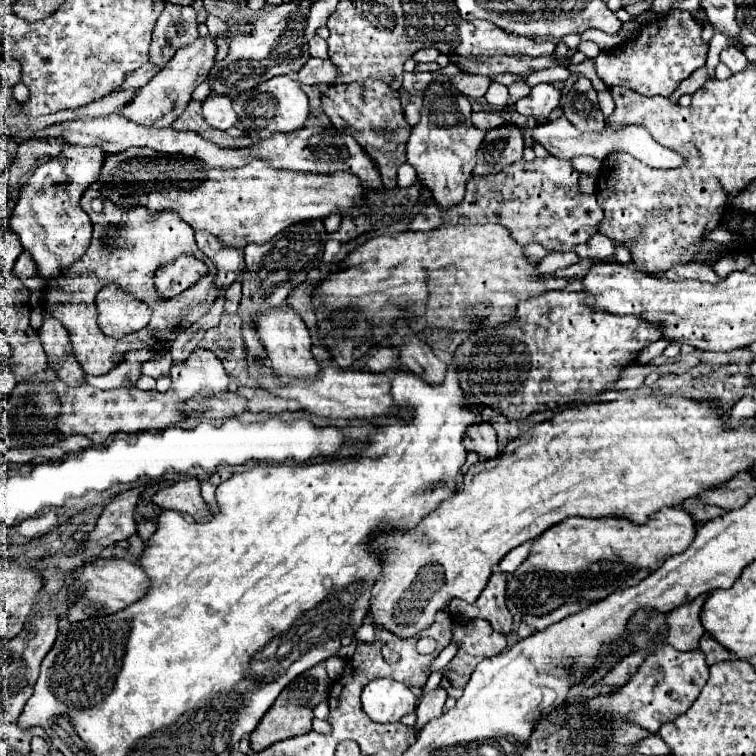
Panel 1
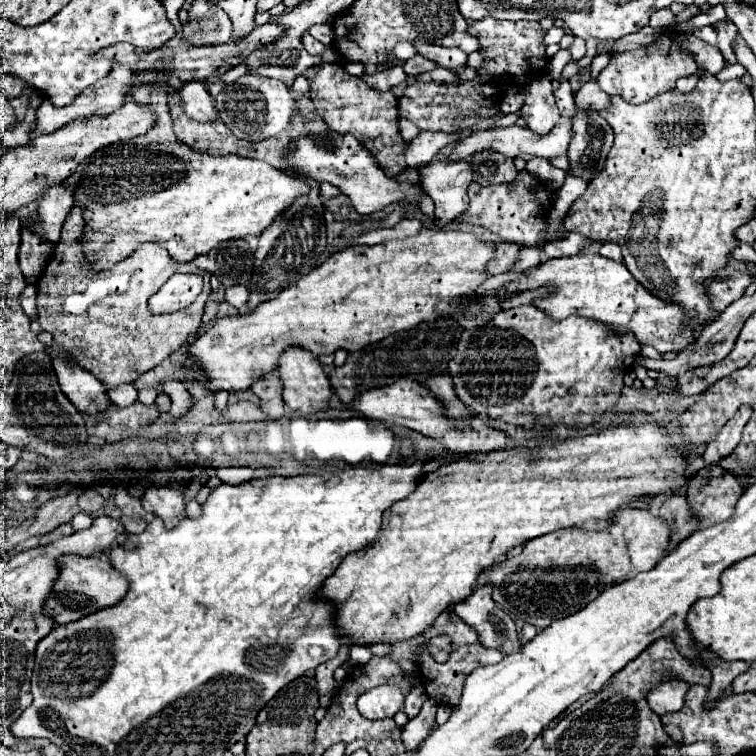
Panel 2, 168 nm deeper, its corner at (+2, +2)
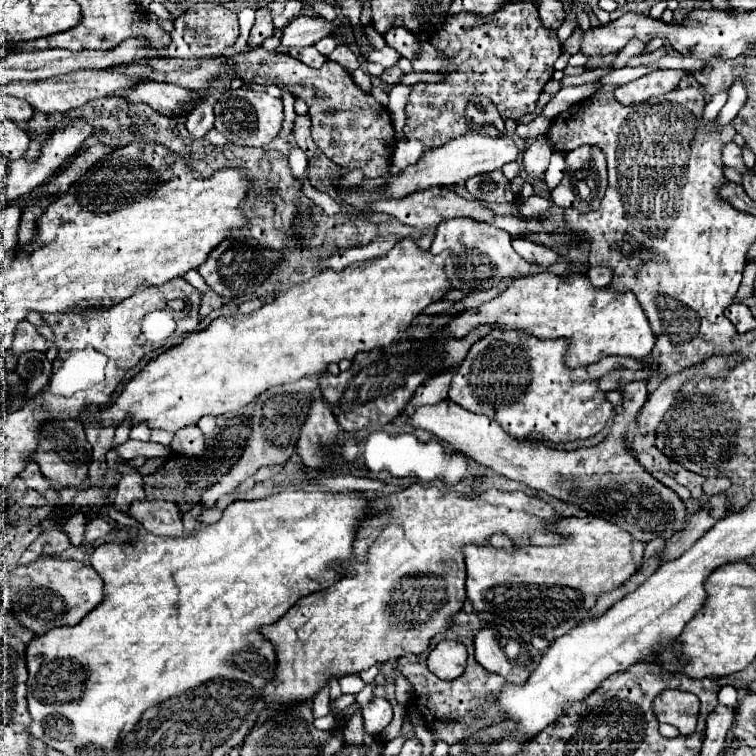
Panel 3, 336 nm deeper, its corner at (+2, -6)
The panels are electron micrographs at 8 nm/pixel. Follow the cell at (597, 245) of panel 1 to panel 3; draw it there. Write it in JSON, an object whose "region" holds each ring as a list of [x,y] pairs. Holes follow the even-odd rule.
{"region":[[[513,239],[513,249],[527,261],[539,263],[539,265],[553,265],[559,259],[559,253],[553,249],[547,249],[543,245],[535,245],[527,239]]]}

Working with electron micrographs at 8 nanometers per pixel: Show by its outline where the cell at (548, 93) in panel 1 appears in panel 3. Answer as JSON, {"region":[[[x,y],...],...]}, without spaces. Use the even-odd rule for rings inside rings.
{"region":[[[541,135],[537,141],[523,153],[523,171],[531,179],[543,179],[543,173],[547,171],[551,157],[551,147],[547,145],[547,137]]]}

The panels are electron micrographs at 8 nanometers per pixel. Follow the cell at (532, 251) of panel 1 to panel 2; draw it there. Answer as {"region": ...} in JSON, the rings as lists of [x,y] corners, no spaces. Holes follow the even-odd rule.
{"region":[[[499,243],[499,245],[497,245],[497,251],[495,251],[495,257],[493,257],[491,263],[487,265],[487,271],[489,271],[491,275],[497,275],[497,273],[505,273],[505,271],[509,271],[509,269],[515,265],[515,261],[517,261],[521,249],[523,249],[521,245]]]}

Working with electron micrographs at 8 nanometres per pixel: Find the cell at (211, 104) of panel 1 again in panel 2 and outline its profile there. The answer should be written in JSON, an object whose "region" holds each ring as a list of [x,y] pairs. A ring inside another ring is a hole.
{"region":[[[191,81],[185,83],[181,93],[181,101],[183,101],[183,111],[201,123],[209,123],[209,121],[217,121],[219,119],[219,111],[215,107],[215,101],[211,99],[207,87],[199,81]]]}

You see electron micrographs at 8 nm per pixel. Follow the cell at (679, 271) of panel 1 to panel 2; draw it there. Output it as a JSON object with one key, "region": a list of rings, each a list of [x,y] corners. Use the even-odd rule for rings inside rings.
{"region":[[[733,273],[727,279],[707,279],[703,281],[703,287],[707,291],[707,297],[711,301],[711,309],[715,313],[721,313],[729,303],[733,303],[735,299],[743,297],[747,285],[753,281],[751,275],[747,273]]]}

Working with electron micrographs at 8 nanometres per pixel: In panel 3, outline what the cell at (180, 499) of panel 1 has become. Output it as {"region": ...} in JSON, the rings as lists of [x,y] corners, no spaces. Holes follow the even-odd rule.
{"region":[[[133,501],[129,515],[137,519],[147,531],[159,537],[181,537],[183,523],[175,503],[169,501]]]}

